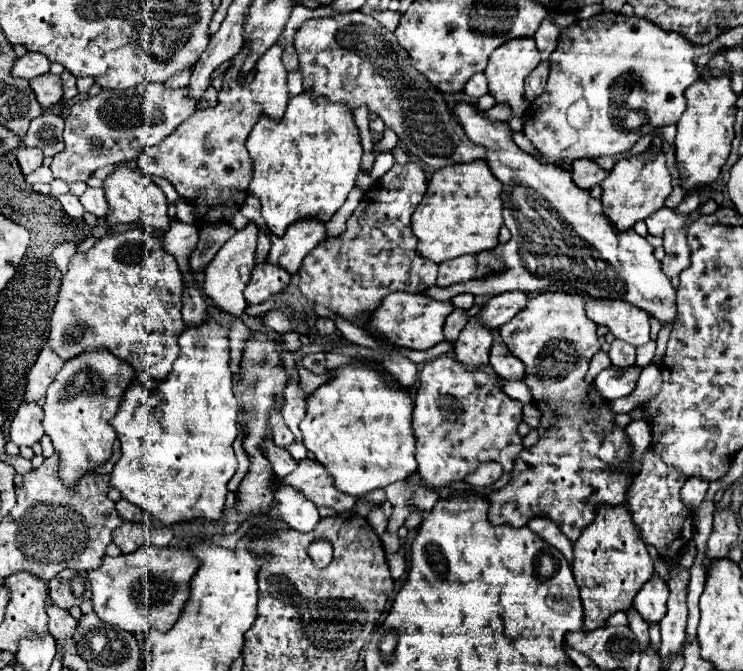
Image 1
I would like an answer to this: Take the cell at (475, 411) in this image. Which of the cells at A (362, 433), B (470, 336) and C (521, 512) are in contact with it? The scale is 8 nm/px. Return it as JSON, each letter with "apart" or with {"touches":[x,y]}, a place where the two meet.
{"A":{"touches":[415,439]},"B":{"touches":[468,366]},"C":{"touches":[516,458]}}

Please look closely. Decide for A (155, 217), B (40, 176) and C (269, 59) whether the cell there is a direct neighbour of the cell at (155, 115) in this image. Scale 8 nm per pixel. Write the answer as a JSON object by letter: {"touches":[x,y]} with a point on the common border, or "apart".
{"A":{"touches":[123,162]},"B":{"touches":[52,173]},"C":{"touches":[167,137]}}

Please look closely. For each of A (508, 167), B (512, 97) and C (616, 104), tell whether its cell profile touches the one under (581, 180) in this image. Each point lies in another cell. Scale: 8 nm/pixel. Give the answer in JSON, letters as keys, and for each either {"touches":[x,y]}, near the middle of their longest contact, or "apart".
{"A":{"touches":[576,184]},"B":"apart","C":{"touches":[583,157]}}

